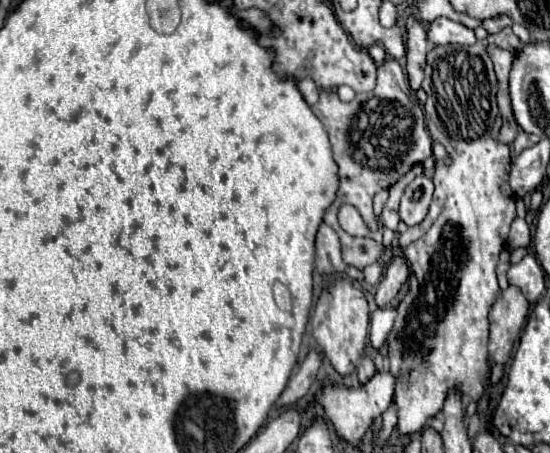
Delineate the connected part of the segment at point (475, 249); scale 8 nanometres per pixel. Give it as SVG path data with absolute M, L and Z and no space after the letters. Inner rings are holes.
M510 27L496 35L488 35L474 45L446 45L432 47L426 59L422 89L428 93L424 115L426 127L434 143L442 143L450 155L450 165L436 161L434 165L434 197L430 205L430 215L422 225L410 227L400 235L400 247L410 263L410 269L420 285L420 295L416 303L398 305L398 317L394 321L392 333L388 337L388 361L390 373L396 377L396 405L398 405L398 431L402 435L422 431L424 423L434 417L446 399L450 387L458 387L464 395L480 399L484 393L484 377L488 373L488 311L498 299L500 287L496 281L498 255L508 237L510 223L516 217L514 193L508 185L510 173L510 147L498 143L490 135L490 119L498 115L496 91L498 81L494 75L494 65L486 53L486 45L496 43L512 53L522 49L520 39ZM416 361L416 367L406 369L406 363Z

